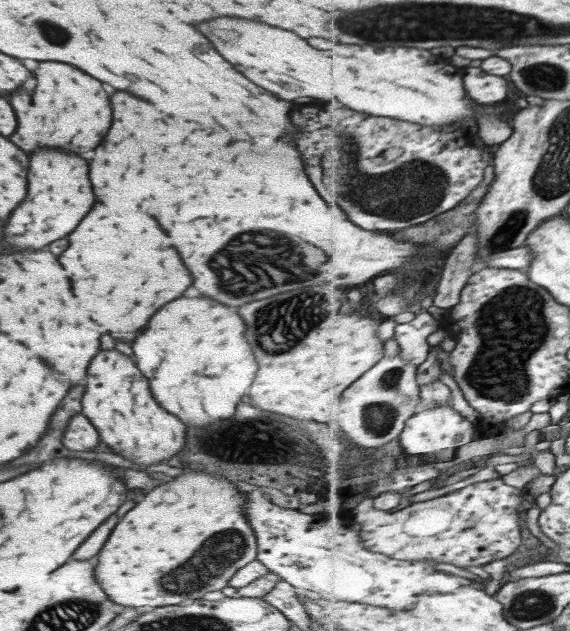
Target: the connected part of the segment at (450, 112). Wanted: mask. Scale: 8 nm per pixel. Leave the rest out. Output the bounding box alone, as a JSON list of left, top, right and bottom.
[196,17,478,127]

